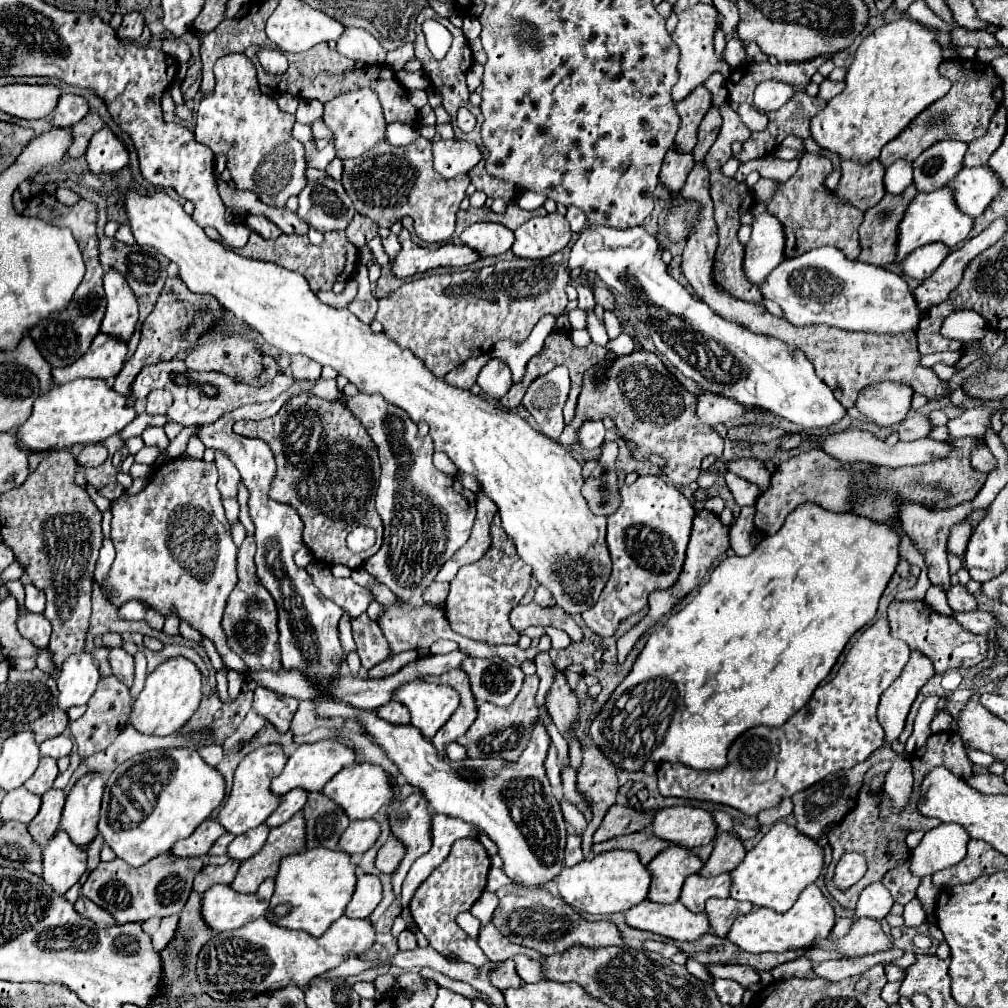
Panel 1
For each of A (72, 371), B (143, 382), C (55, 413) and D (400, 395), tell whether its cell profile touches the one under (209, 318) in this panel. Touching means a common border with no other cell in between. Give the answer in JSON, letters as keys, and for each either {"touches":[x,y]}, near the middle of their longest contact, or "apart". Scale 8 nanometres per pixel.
{"A":{"touches":[118,372]},"B":{"touches":[148,365]},"C":{"touches":[117,391]},"D":{"touches":[202,294]}}

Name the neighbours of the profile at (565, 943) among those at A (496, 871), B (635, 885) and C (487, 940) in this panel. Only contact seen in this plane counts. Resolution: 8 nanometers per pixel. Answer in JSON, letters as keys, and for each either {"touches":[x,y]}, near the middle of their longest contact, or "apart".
{"A":{"touches":[503,885]},"B":{"touches":[562,899]},"C":{"touches":[515,942]}}

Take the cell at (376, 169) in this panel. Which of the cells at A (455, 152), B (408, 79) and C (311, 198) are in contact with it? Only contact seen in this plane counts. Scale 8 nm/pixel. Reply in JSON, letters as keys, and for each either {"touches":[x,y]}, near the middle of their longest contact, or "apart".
{"A":{"touches":[437,171]},"B":"apart","C":{"touches":[348,195]}}

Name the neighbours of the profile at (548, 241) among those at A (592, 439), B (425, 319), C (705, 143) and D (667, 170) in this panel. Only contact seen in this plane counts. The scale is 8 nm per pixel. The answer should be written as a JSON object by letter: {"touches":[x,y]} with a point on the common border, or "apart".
{"A":"apart","B":{"touches":[533,259]},"C":"apart","D":"apart"}

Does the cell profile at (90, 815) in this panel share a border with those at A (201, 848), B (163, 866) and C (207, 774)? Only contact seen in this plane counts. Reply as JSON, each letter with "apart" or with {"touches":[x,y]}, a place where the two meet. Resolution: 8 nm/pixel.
{"A":"apart","B":"apart","C":{"touches":[100,806]}}

